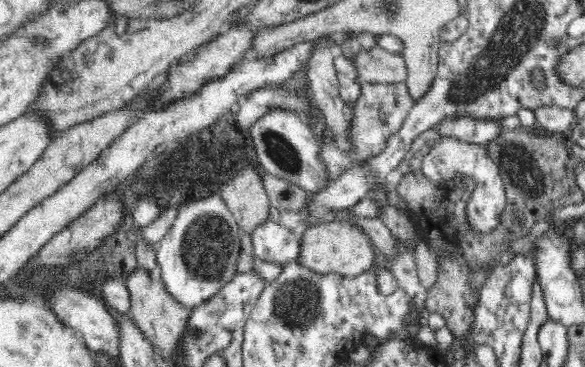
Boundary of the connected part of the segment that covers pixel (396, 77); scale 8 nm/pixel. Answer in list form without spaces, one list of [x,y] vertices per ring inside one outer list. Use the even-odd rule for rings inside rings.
[[[378,44],[367,47],[352,58],[359,82],[396,83],[405,82],[407,67],[404,55],[389,52]]]

